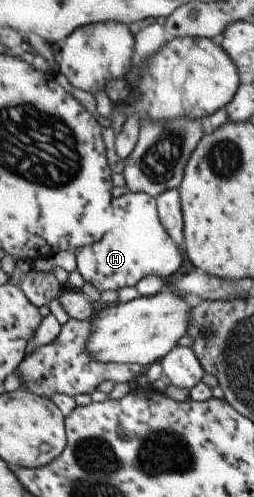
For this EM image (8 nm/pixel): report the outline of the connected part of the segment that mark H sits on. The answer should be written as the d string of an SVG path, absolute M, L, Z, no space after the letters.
M138 192L123 193L112 198L108 206L107 220L109 227L104 238L74 250L76 270L84 283L91 284L100 293L103 290L120 290L135 287L144 276L159 278L172 276L180 265L182 258L177 245L164 232L157 218L155 198Z

